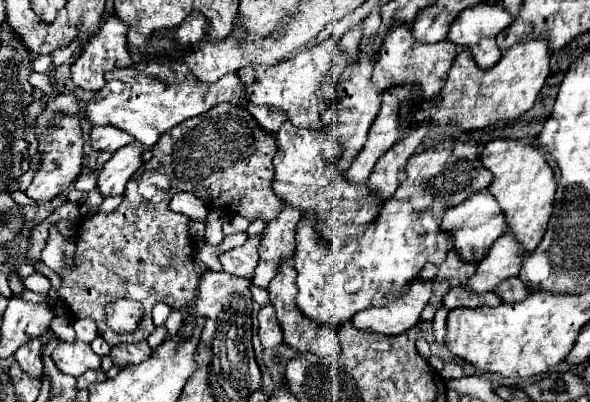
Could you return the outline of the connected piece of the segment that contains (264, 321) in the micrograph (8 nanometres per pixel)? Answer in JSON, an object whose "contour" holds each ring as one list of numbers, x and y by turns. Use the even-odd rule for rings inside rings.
{"contour":[[265,305,259,311,259,339,263,347,277,347,283,341,283,331,275,323,275,307]]}

